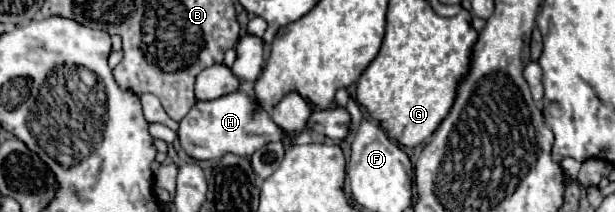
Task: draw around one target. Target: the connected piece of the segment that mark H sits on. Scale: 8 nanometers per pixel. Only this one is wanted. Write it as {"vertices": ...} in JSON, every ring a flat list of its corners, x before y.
{"vertices":[[235,92,235,94,227,94,223,98,217,100,209,100,209,102,197,102,187,116,179,122,179,142,181,146,187,150,187,144,211,150,211,152,199,152,199,160,205,158,219,158,225,152,231,154,239,154,239,156,251,156,255,150,259,150,261,146,265,146,267,142,279,142,283,138,283,132,279,130,279,126,275,126,275,122,271,122,271,116,257,108,257,104,243,92]]}

